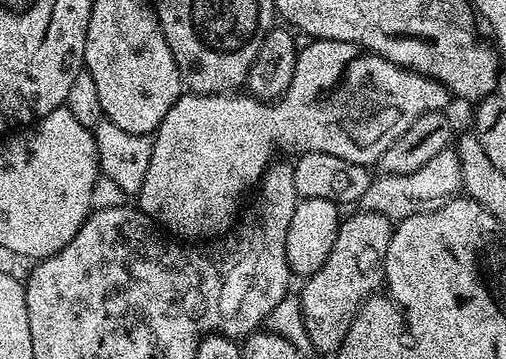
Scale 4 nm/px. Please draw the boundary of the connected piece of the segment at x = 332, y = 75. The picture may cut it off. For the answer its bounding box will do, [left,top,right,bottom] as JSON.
[135,39,451,243]

